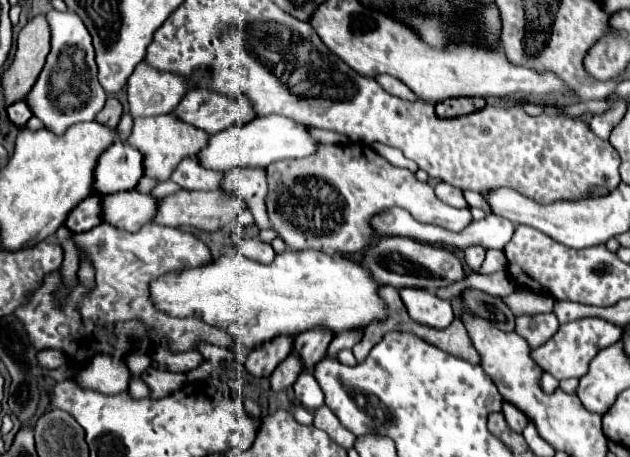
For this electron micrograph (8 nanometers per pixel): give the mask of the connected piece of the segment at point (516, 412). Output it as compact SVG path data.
M508 401L502 403L502 413L504 413L504 417L506 417L508 427L510 427L514 433L522 433L524 427L528 425L526 415L524 415L518 407L514 407L512 403L508 403Z

